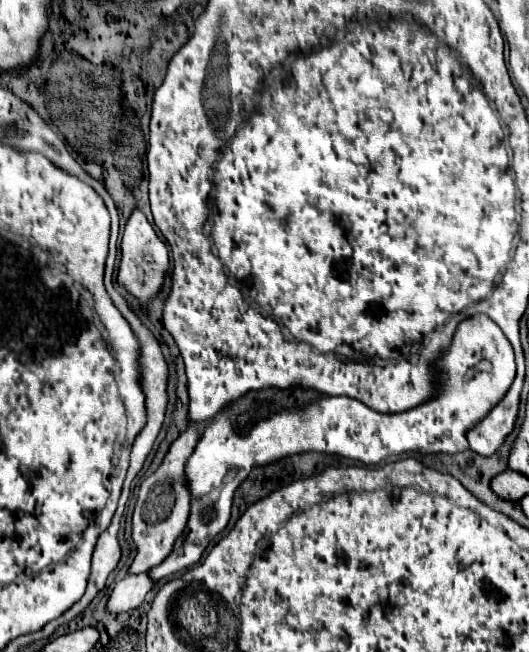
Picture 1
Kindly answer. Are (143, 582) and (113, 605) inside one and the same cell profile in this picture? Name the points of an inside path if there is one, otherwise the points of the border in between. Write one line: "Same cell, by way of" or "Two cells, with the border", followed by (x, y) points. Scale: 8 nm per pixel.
Same cell, by way of (129, 590)

